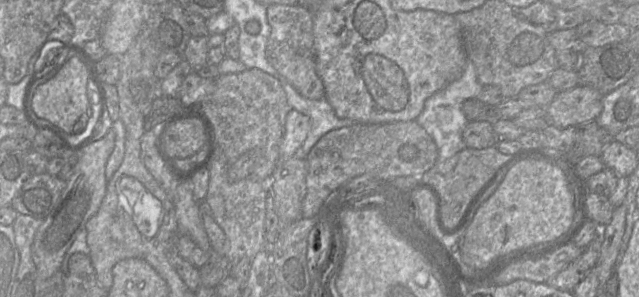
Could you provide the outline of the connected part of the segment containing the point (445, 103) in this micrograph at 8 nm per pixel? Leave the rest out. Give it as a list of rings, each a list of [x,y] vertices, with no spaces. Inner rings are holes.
[[[467,60],[464,71],[457,80],[425,101],[424,108],[416,121],[433,138],[438,149],[437,161],[444,161],[466,147],[462,134],[469,121],[462,110],[462,104],[468,99],[477,98],[482,88],[483,86],[477,79],[475,65],[472,61]]]

